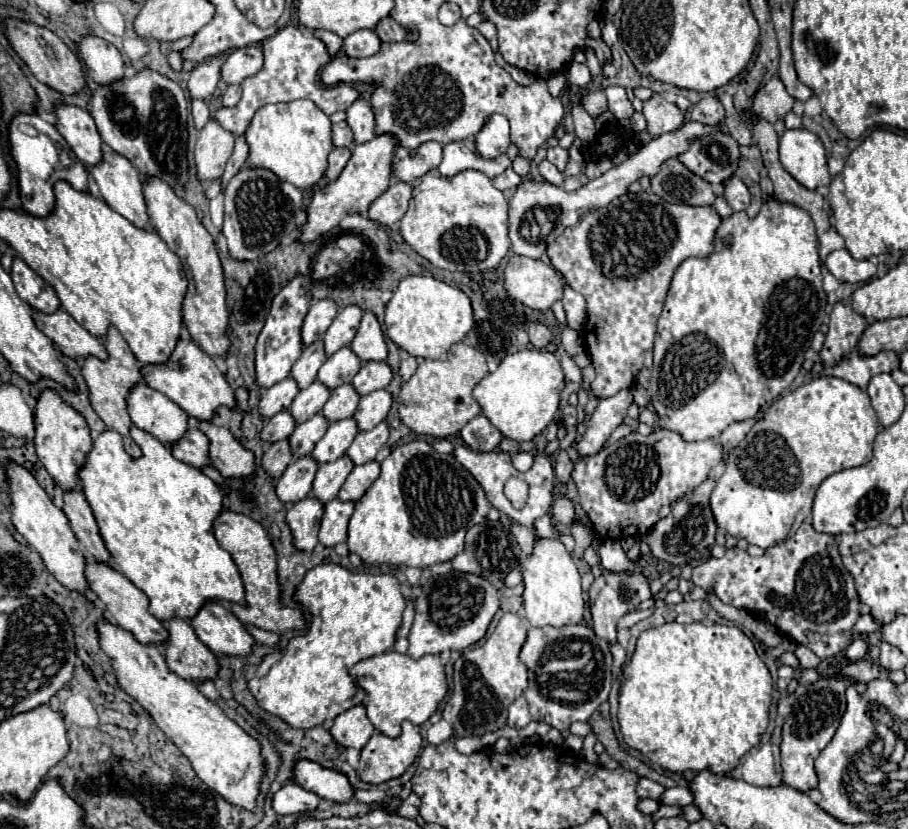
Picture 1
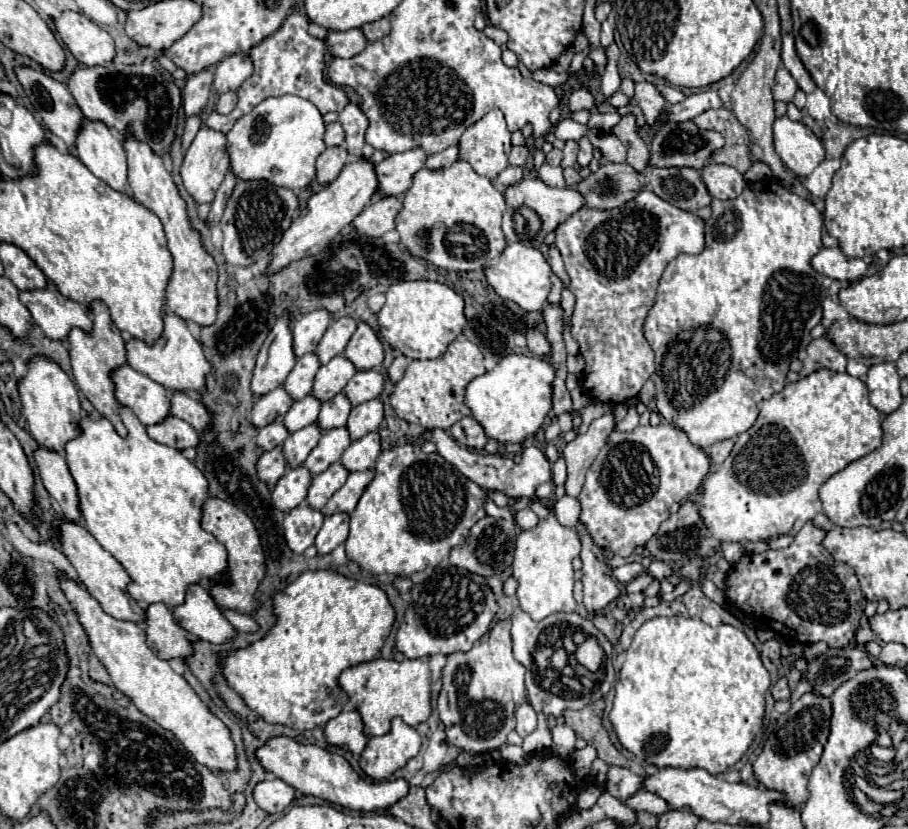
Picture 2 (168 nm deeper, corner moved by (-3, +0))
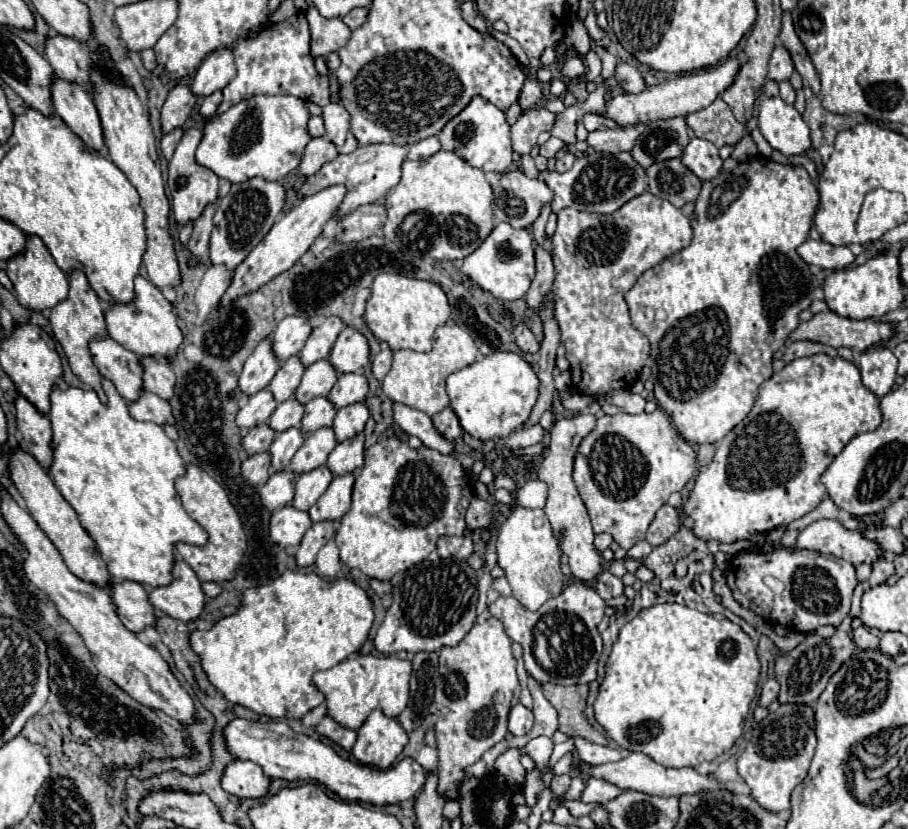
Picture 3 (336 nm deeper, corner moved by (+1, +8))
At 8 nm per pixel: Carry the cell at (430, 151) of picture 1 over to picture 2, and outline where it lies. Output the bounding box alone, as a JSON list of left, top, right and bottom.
[374,150,424,198]

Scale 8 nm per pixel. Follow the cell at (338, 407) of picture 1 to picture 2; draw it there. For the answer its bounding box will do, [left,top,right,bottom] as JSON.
[316,394,352,430]

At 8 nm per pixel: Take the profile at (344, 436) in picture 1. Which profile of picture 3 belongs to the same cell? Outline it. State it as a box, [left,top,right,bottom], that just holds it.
[290,428,338,474]

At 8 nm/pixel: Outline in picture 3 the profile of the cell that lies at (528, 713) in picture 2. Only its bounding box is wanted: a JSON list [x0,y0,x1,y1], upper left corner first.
[508,702,534,736]

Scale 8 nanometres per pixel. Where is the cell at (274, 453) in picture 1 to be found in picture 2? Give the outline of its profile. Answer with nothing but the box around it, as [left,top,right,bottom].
[256,448,286,486]

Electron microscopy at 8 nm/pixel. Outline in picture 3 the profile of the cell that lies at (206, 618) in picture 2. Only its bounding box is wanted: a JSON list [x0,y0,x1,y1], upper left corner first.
[150,560,206,622]

